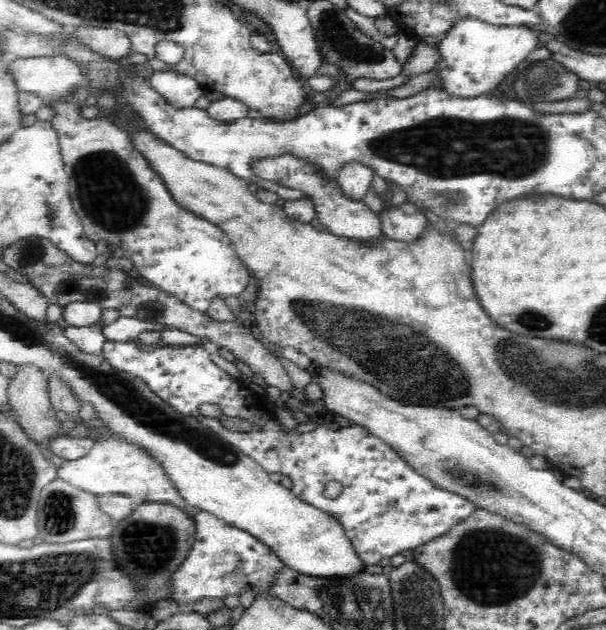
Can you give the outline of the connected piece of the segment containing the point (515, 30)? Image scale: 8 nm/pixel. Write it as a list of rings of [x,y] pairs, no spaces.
[[[475,19],[455,24],[440,43],[443,59],[436,65],[438,82],[433,87],[447,90],[459,97],[475,97],[491,92],[511,71],[525,63],[525,58],[541,41],[543,28],[532,25],[491,25]]]

